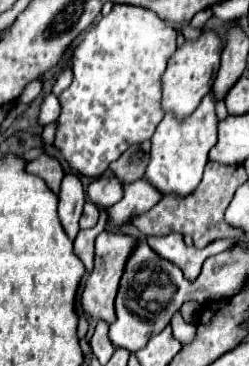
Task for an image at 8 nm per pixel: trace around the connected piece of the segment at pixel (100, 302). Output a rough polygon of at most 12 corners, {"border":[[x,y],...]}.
{"border":[[122,233],[96,237],[94,269],[82,309],[94,321],[116,321],[114,297],[136,245]]}

